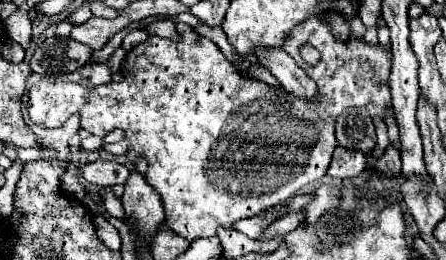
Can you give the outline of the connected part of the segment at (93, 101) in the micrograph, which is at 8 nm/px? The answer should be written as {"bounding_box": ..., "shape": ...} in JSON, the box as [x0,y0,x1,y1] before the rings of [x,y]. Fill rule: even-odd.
{"bounding_box":[28,18,392,244],"shape":[[[308,18],[286,40],[286,52],[304,66],[304,72],[318,84],[320,100],[306,102],[294,98],[288,92],[280,92],[260,80],[242,78],[236,66],[226,60],[220,48],[196,34],[188,24],[176,24],[180,42],[160,36],[148,36],[146,42],[132,48],[120,68],[122,80],[118,84],[102,84],[86,88],[72,82],[36,82],[28,92],[28,114],[34,124],[44,128],[58,128],[70,116],[78,114],[82,128],[90,134],[106,136],[120,128],[128,140],[128,162],[136,164],[138,156],[148,160],[144,180],[160,194],[166,218],[164,226],[174,234],[186,238],[190,244],[198,238],[216,236],[218,228],[234,228],[242,218],[258,216],[260,212],[288,202],[294,194],[302,192],[304,186],[320,180],[328,172],[332,152],[336,148],[334,120],[342,110],[350,106],[362,106],[372,118],[384,118],[390,102],[390,60],[392,52],[382,46],[368,46],[366,42],[350,38],[348,42],[336,42],[322,18]],[[304,44],[314,46],[320,52],[320,62],[310,66],[302,60],[300,48]]]}

